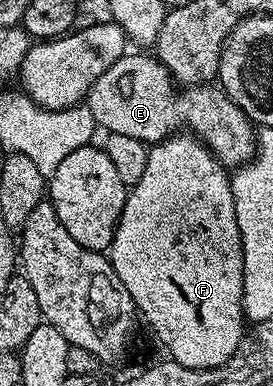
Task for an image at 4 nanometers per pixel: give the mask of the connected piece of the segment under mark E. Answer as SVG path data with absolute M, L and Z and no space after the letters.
M125 54L119 60L110 61L104 68L107 69L92 82L85 100L85 107L91 111L96 125L104 133L126 134L129 138L137 138L148 146L154 146L186 130L196 140L200 140L228 170L238 170L254 157L257 151L256 125L248 120L247 115L231 101L222 87L187 86L180 90L167 69L151 54L148 56Z

